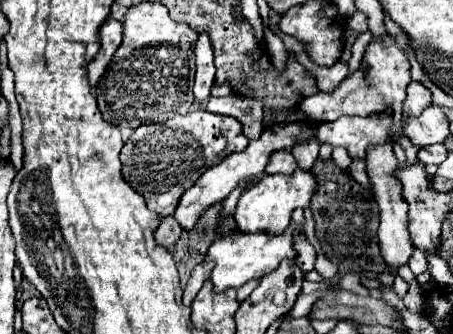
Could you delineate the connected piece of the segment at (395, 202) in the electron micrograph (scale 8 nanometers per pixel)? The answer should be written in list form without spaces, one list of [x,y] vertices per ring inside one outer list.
[[[387,142],[383,146],[369,146],[367,152],[367,176],[371,182],[371,190],[375,194],[375,200],[379,204],[381,210],[381,226],[379,226],[379,242],[381,242],[381,256],[385,260],[385,264],[389,268],[401,268],[409,262],[411,254],[413,254],[413,244],[409,238],[409,230],[407,230],[407,210],[409,206],[405,204],[401,192],[403,186],[401,182],[395,178],[395,170],[397,170],[397,158],[393,154],[393,144]]]

